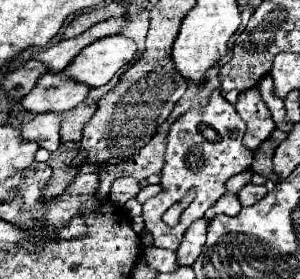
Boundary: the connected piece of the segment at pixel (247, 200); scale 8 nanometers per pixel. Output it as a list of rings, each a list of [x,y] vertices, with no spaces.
[[[247,183],[241,191],[239,191],[239,201],[241,201],[241,205],[243,207],[247,207],[247,205],[253,205],[253,203],[257,203],[259,199],[263,199],[267,195],[267,187],[265,185],[261,185],[261,187],[257,187],[257,185],[251,185],[251,183]]]

